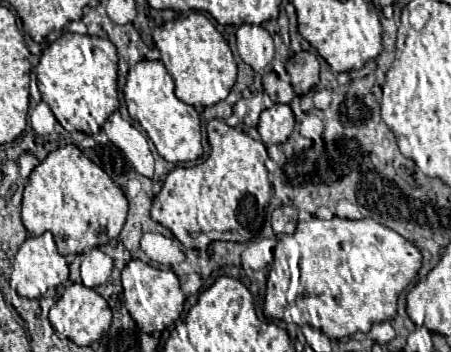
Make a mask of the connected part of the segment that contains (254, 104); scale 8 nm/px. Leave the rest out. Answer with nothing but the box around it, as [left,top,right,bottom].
[234,92,273,127]

